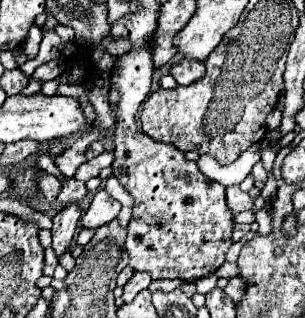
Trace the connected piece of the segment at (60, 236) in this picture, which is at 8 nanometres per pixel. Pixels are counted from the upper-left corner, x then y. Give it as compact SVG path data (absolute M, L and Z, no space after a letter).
M77 203L73 205L67 205L63 211L59 211L55 217L53 217L53 243L51 247L55 249L57 255L63 255L69 251L69 245L75 237L75 229L77 229L77 223L81 219L81 209Z

